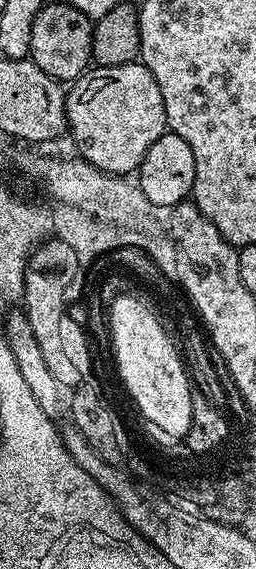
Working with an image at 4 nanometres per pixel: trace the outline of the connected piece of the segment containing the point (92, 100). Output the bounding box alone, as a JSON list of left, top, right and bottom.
[64,61,168,177]

